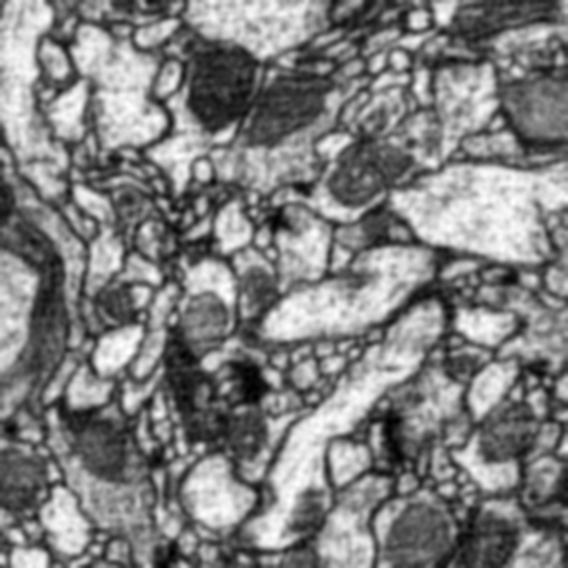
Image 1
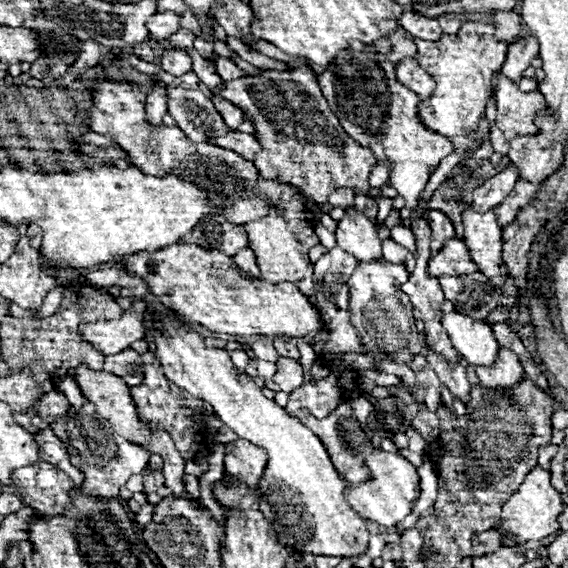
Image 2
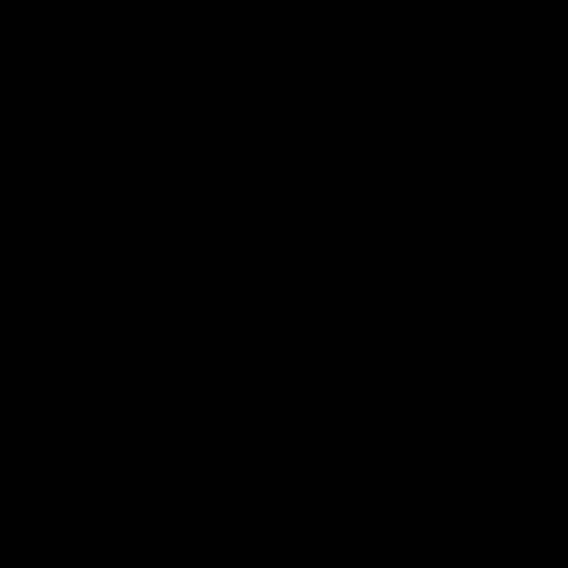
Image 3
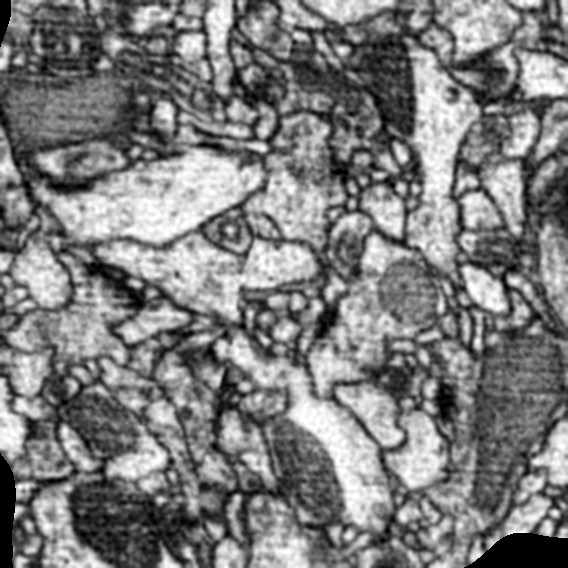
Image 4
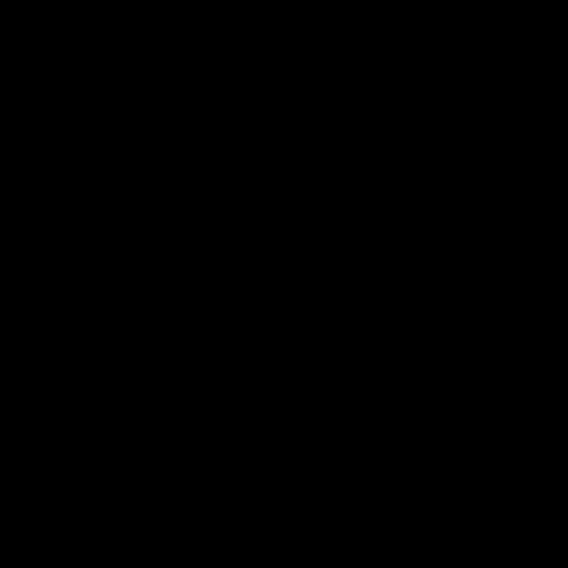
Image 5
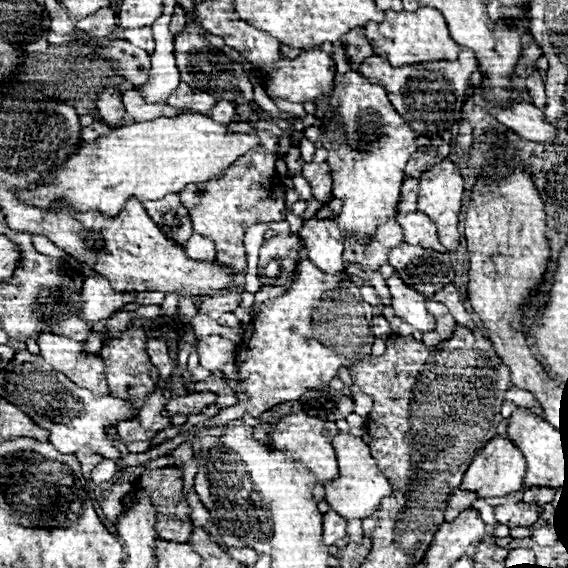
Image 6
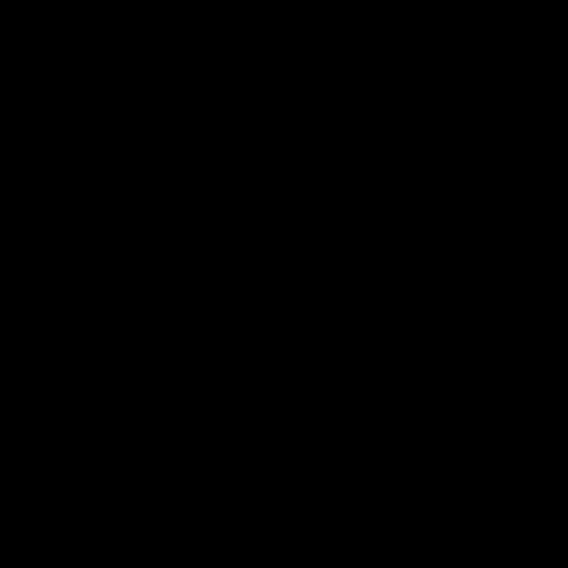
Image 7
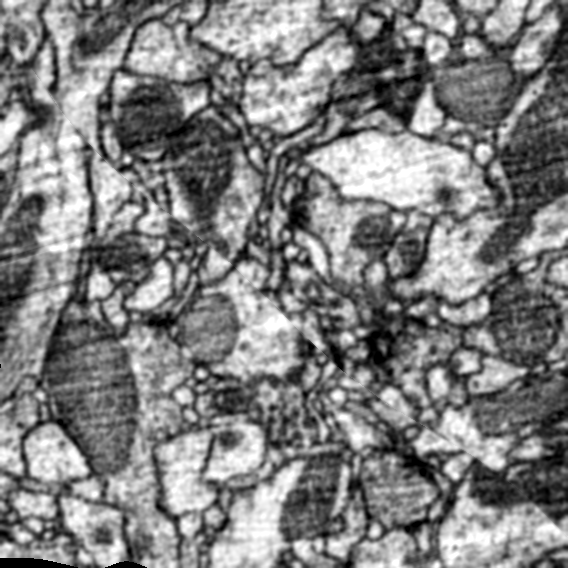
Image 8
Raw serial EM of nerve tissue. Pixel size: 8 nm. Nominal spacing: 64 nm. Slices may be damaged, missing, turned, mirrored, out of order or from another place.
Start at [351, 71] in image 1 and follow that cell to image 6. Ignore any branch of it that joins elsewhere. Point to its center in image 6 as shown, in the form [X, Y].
[179, 21]

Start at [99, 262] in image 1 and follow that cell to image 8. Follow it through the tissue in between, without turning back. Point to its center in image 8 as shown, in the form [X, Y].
[110, 185]

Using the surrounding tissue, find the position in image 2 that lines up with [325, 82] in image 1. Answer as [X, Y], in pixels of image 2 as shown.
[254, 84]

